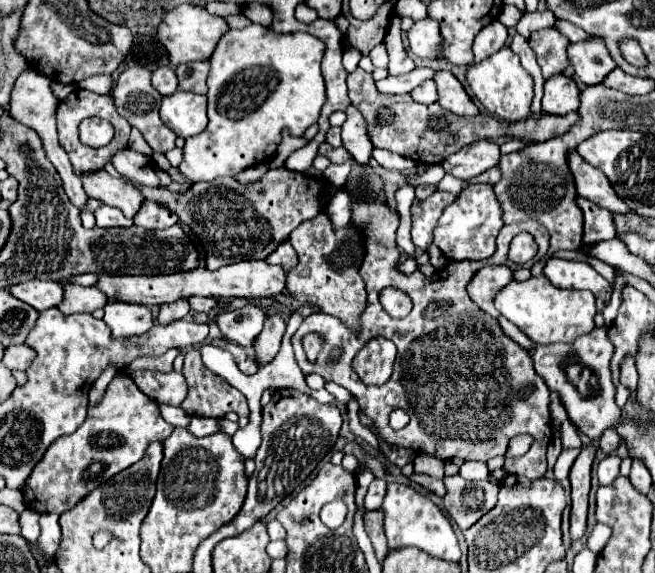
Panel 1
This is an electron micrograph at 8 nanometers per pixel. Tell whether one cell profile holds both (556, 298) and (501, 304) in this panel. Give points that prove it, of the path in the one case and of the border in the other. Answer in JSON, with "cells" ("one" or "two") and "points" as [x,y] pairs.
{"cells":"one","points":[[554,312],[533,302]]}

